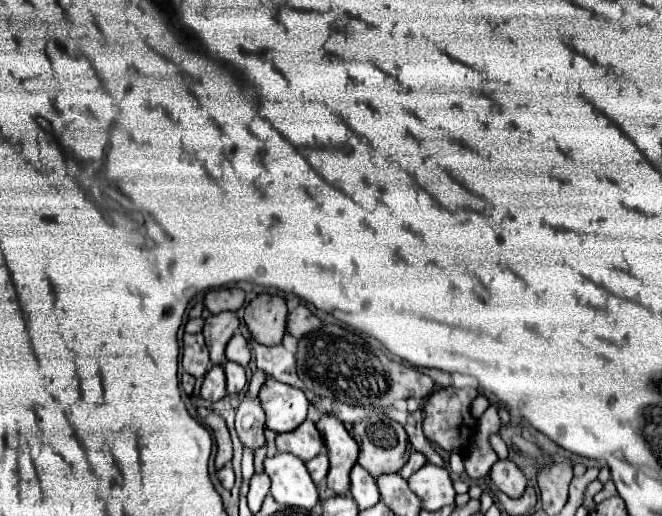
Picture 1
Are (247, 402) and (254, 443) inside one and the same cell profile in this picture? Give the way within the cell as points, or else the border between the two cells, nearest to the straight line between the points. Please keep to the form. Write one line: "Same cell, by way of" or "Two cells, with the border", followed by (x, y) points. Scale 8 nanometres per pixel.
Same cell, by way of (239, 417), (239, 429)

